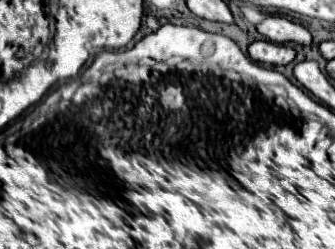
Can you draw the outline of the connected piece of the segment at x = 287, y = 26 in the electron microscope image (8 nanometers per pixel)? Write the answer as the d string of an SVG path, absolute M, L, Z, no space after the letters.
M266 17L256 27L266 39L274 43L298 43L298 45L312 45L312 35L306 27L286 19L286 17Z

